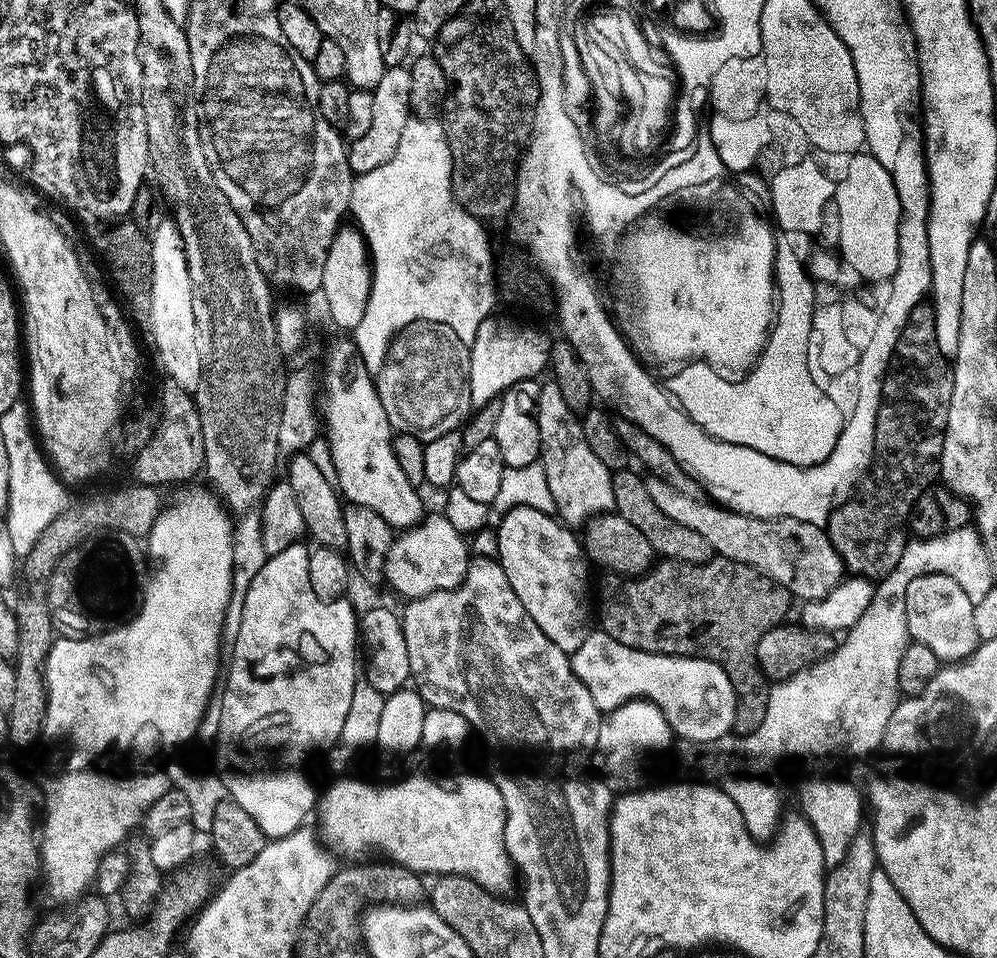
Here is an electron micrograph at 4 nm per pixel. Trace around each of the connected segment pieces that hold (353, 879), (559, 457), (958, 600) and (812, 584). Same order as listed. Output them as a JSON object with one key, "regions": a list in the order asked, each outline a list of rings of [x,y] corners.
{"regions":[[[[354,862],[351,864],[346,864],[348,866],[339,867],[335,873],[335,875],[332,876],[330,882],[326,884],[322,888],[322,890],[319,891],[318,897],[314,900],[314,903],[312,906],[310,906],[310,910],[307,911],[307,914],[312,916],[312,932],[352,932],[352,936],[356,935],[358,932],[360,932],[360,924],[359,920],[361,919],[363,908],[366,905],[372,904],[372,903],[395,903],[397,905],[415,905],[418,903],[421,903],[423,901],[423,898],[426,894],[426,884],[424,886],[423,877],[414,871],[411,871],[405,867],[402,867],[398,864],[394,864],[391,862],[383,862],[384,864],[358,864],[362,862]]],[[[554,382],[541,383],[535,413],[540,435],[539,462],[545,470],[546,483],[550,486],[550,495],[556,507],[555,515],[567,527],[576,530],[587,524],[593,516],[613,511],[616,506],[613,469],[602,466],[598,454],[590,450],[581,417],[570,410],[570,406],[566,406],[566,398],[562,398],[562,390],[558,390]]],[[[926,573],[915,578],[906,588],[905,625],[911,639],[922,646],[930,646],[941,662],[964,662],[980,644],[974,630],[973,604],[954,578],[942,573]]],[[[653,475],[645,479],[643,491],[648,493],[648,500],[666,514],[666,518],[678,522],[678,526],[694,530],[707,547],[709,544],[716,551],[713,553],[717,557],[742,562],[763,576],[769,576],[791,592],[797,601],[823,600],[845,579],[844,562],[821,525],[798,522],[798,518],[763,520],[733,512],[731,508],[714,502],[708,504],[705,499],[689,498]]]]}

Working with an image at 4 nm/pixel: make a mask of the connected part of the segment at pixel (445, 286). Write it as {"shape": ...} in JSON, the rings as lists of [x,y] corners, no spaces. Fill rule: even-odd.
{"shape":[[[410,118],[406,122],[406,130],[402,130],[402,138],[398,142],[398,150],[394,150],[394,158],[386,162],[386,166],[378,166],[378,170],[361,172],[358,176],[358,204],[364,207],[364,225],[359,225],[358,231],[364,238],[366,251],[370,257],[370,287],[368,289],[368,301],[366,302],[366,314],[362,314],[362,322],[354,330],[355,355],[359,363],[363,365],[369,373],[379,372],[380,367],[384,365],[384,355],[388,352],[388,346],[392,343],[393,336],[400,329],[405,328],[410,322],[415,320],[429,320],[435,324],[445,324],[458,334],[458,338],[463,344],[472,343],[473,329],[464,328],[464,296],[488,296],[492,292],[492,280],[494,284],[494,263],[490,258],[488,244],[484,242],[484,234],[480,232],[480,226],[477,222],[471,222],[468,216],[464,215],[461,208],[451,204],[449,191],[452,189],[452,155],[450,146],[446,142],[446,134],[442,130],[442,124],[439,119],[422,120],[419,118]]]}

